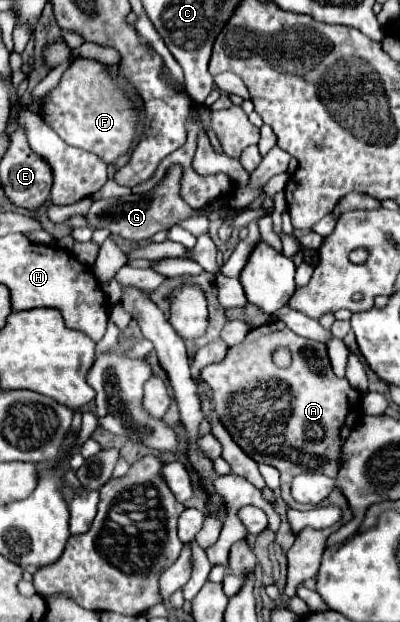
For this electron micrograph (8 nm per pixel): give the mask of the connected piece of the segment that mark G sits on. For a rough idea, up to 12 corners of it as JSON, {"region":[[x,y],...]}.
{"region":[[180,167],[142,197],[94,201],[86,227],[150,239],[190,217]]}

